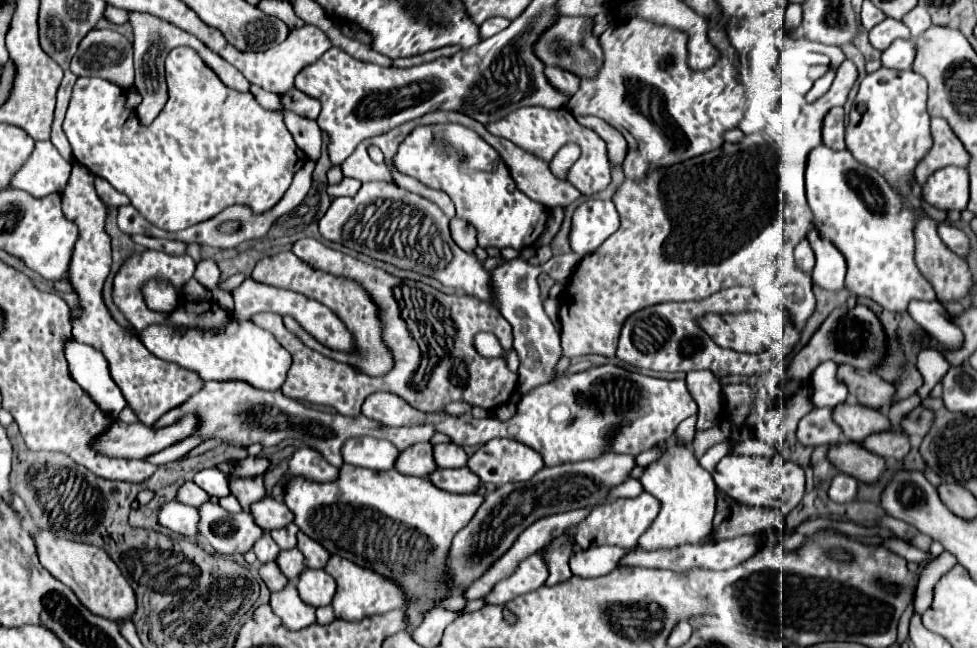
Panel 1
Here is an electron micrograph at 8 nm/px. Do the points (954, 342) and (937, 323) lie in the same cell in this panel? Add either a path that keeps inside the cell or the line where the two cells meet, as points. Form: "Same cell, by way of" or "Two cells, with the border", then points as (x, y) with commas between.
Same cell, by way of (945, 333)

